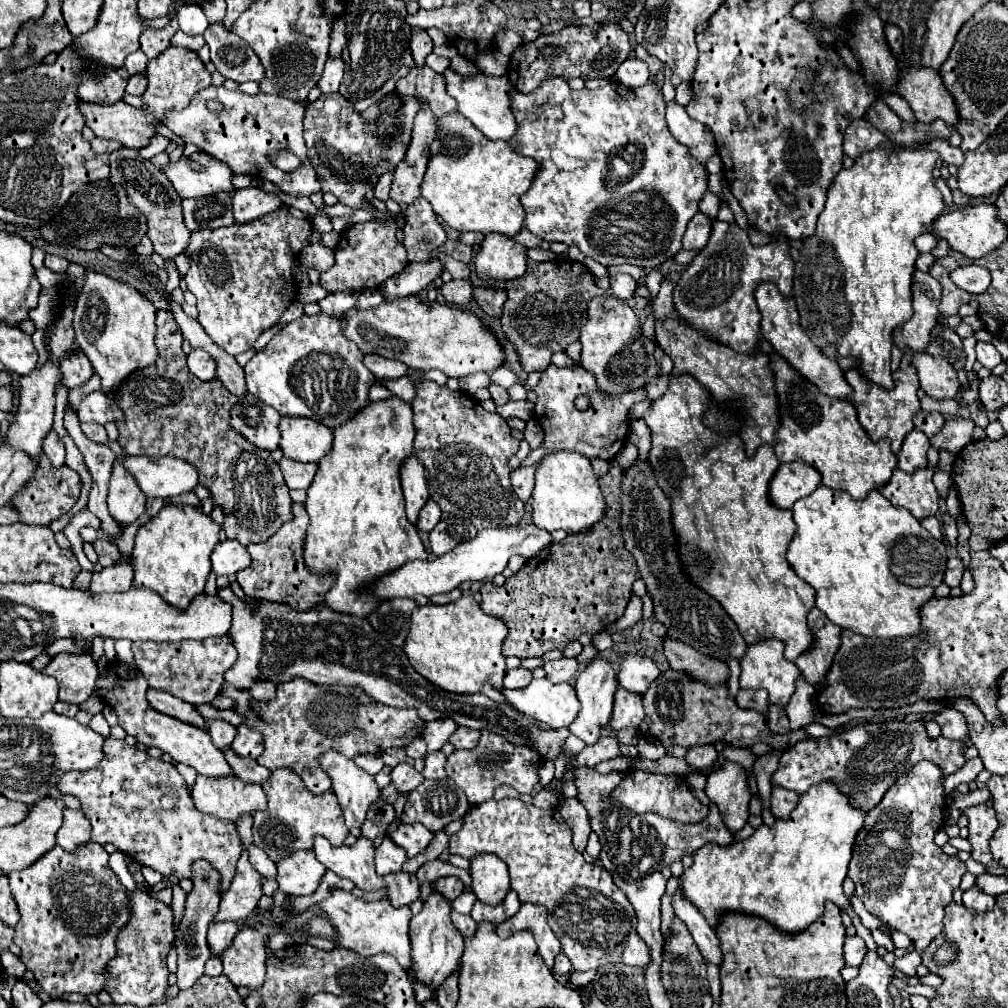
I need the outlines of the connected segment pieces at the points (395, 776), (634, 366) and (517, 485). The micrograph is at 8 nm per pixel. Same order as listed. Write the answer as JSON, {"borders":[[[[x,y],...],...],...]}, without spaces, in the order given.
{"borders":[[[[402,762],[398,766],[392,768],[390,772],[390,778],[392,778],[392,784],[398,792],[412,792],[414,788],[418,788],[424,780],[424,776],[420,772],[416,772],[410,764]]],[[[596,296],[588,302],[588,322],[580,332],[580,342],[582,368],[596,376],[598,388],[608,396],[620,396],[624,392],[644,388],[644,382],[660,372],[660,364],[654,358],[656,344],[644,336],[634,310],[620,298]]],[[[518,466],[510,476],[512,478],[512,490],[518,494],[518,498],[522,502],[526,502],[532,494],[534,472],[536,472],[536,466]]]]}

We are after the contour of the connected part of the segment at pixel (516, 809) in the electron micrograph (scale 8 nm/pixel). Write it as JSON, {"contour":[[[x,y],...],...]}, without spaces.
{"contour":[[[526,798],[488,800],[480,806],[470,806],[464,814],[462,828],[450,836],[450,854],[474,858],[482,852],[494,852],[502,858],[510,872],[510,886],[518,892],[520,902],[536,902],[548,908],[548,922],[556,938],[562,942],[562,952],[570,958],[576,970],[592,970],[610,962],[622,962],[646,970],[650,964],[650,950],[636,932],[636,914],[626,894],[612,882],[612,876],[598,864],[588,864],[572,846],[572,832],[558,810],[536,808]]]}

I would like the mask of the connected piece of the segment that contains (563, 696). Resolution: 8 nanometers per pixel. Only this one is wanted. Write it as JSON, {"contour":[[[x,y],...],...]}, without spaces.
{"contour":[[[542,678],[542,680],[532,680],[522,690],[502,688],[500,692],[514,710],[538,722],[544,722],[550,728],[568,728],[580,712],[580,702],[576,698],[576,692],[572,684],[566,682],[552,684]]]}

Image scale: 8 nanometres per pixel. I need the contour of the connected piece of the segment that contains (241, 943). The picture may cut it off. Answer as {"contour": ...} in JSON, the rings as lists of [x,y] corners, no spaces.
{"contour":[[[242,926],[236,934],[236,940],[232,940],[232,944],[228,946],[228,950],[224,950],[224,954],[218,954],[222,960],[222,974],[238,988],[238,986],[246,986],[248,990],[256,990],[256,986],[262,986],[264,978],[266,978],[266,940],[262,938],[262,934],[250,926]]]}

